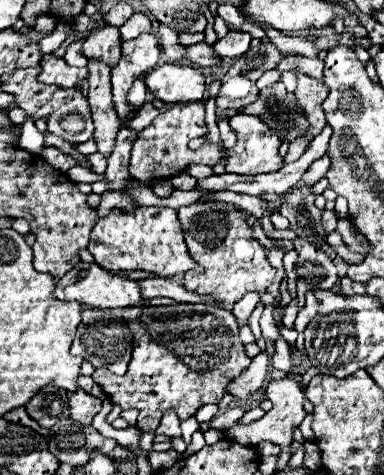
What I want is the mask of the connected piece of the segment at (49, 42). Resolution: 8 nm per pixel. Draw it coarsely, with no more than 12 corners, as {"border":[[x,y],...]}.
{"border":[[58,22],[54,32],[39,41],[41,54],[52,54],[72,25]]}

